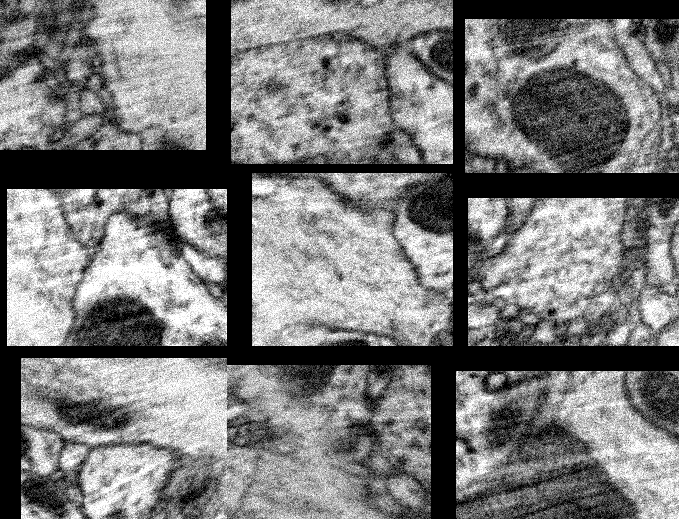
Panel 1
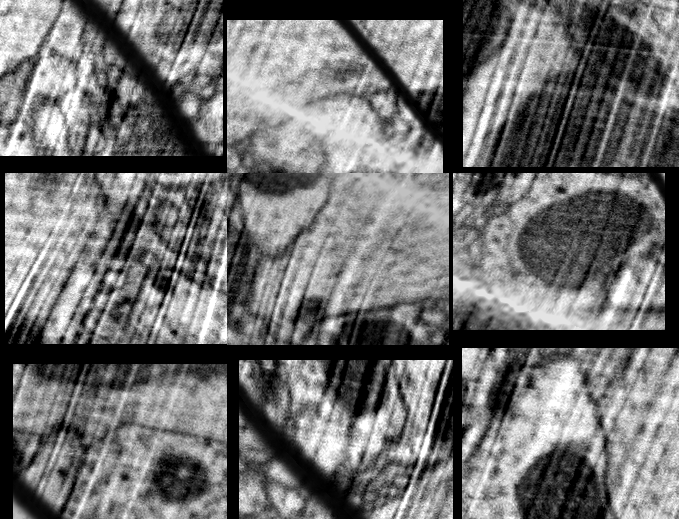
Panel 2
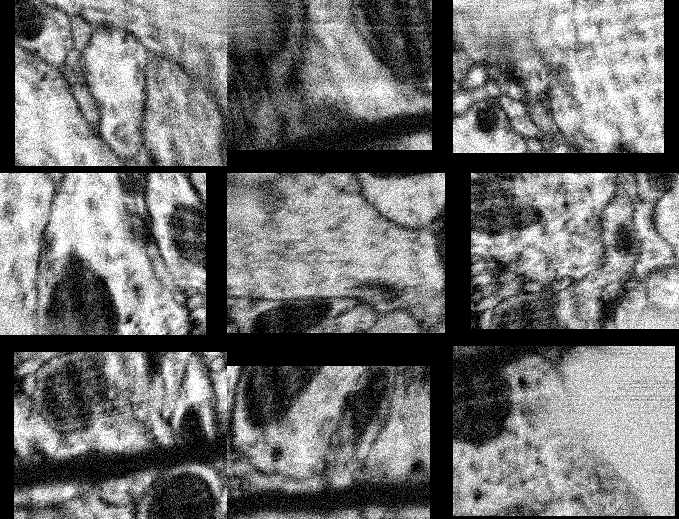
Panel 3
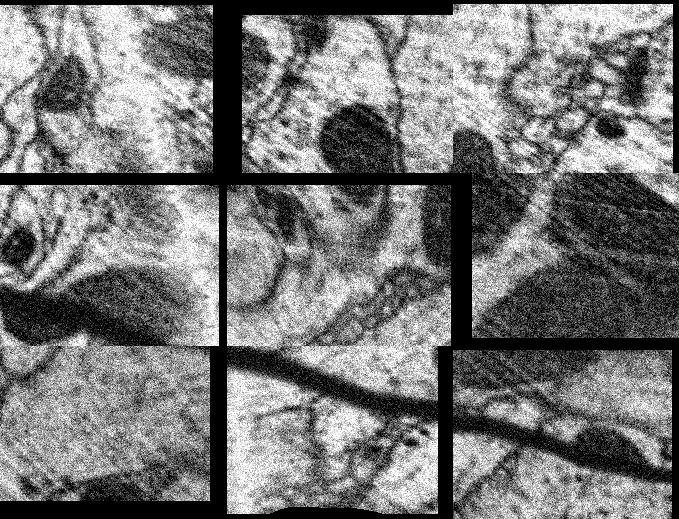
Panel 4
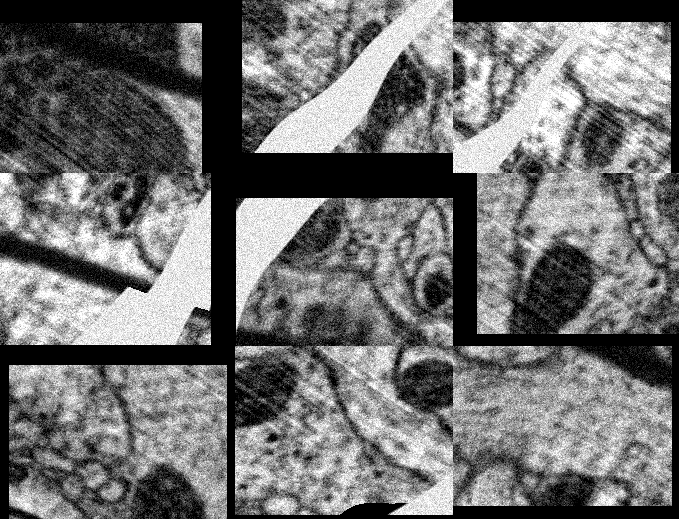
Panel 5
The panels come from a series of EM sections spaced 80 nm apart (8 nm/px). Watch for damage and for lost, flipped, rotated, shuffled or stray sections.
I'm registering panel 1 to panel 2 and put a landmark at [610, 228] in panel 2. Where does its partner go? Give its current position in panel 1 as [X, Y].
[548, 114]

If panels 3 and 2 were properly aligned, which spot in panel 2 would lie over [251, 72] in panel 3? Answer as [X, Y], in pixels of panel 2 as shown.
[614, 81]

